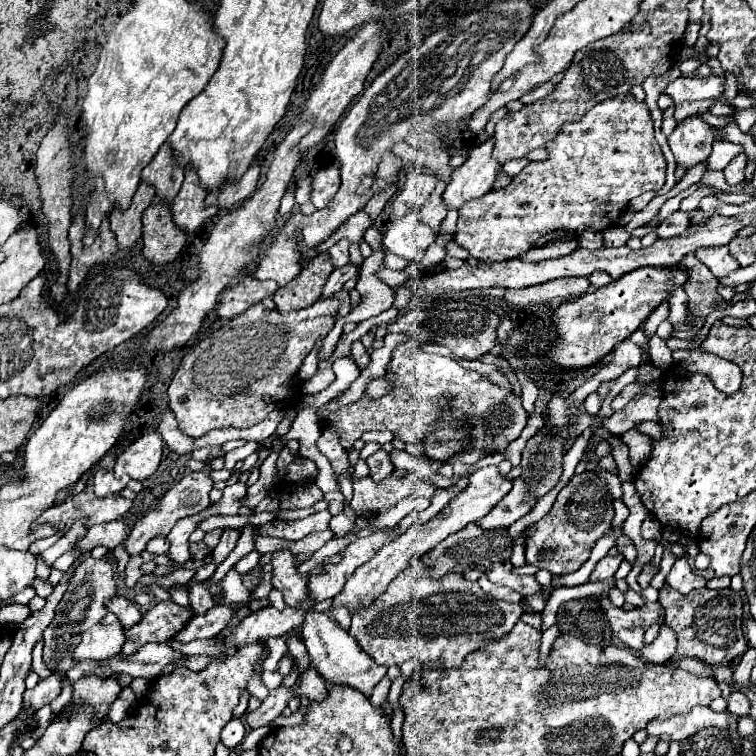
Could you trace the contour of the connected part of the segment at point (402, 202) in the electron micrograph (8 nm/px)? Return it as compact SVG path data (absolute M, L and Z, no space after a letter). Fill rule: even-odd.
M410 171L402 193L398 193L396 199L392 201L394 215L404 217L410 209L422 209L422 205L430 199L430 193L434 191L434 185L436 179L432 175Z

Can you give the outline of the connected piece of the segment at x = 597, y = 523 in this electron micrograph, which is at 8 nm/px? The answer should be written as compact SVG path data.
M594 471L574 475L558 493L550 513L526 533L526 563L546 569L552 575L574 573L590 557L594 543L606 533L606 529L610 529L612 517L612 497L606 491L606 483L598 479Z

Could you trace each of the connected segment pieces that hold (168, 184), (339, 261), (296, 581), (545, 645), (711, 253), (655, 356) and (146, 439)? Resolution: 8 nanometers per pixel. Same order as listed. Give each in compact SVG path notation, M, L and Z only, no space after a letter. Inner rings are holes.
M164 143L150 165L144 167L142 181L150 183L156 189L156 197L160 201L172 203L184 181L184 167L176 161L170 143Z
M340 239L336 245L332 245L332 247L328 249L334 267L344 267L344 265L348 263L348 245L350 245L350 243L348 243L346 239Z
M290 549L272 553L272 585L284 595L286 605L298 609L308 597L308 575L300 575Z
M556 625L548 627L548 629L542 633L542 653L540 653L540 659L544 659L544 657L548 655L548 651L550 651L552 643L556 641L556 637L558 637L558 635L560 635L560 631L558 631L558 627L556 627Z
M702 247L696 249L694 255L720 279L726 277L730 271L738 269L738 261L730 255L728 247Z
M654 335L649 342L649 347L651 361L656 367L666 370L673 364L672 351L666 341Z
M154 429L144 431L118 457L114 467L116 477L130 475L130 479L138 479L138 481L148 479L162 461L162 449L164 449L162 435Z

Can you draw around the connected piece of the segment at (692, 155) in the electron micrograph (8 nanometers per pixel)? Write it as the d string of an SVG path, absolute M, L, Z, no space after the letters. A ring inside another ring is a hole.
M692 115L676 125L672 135L668 137L668 143L676 161L692 167L710 157L714 139L716 135L712 127L700 115Z

